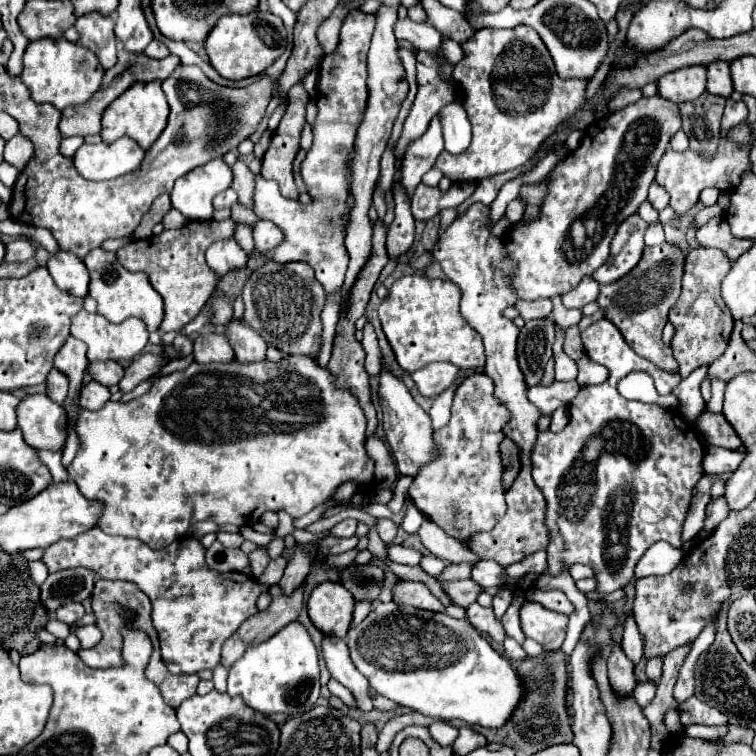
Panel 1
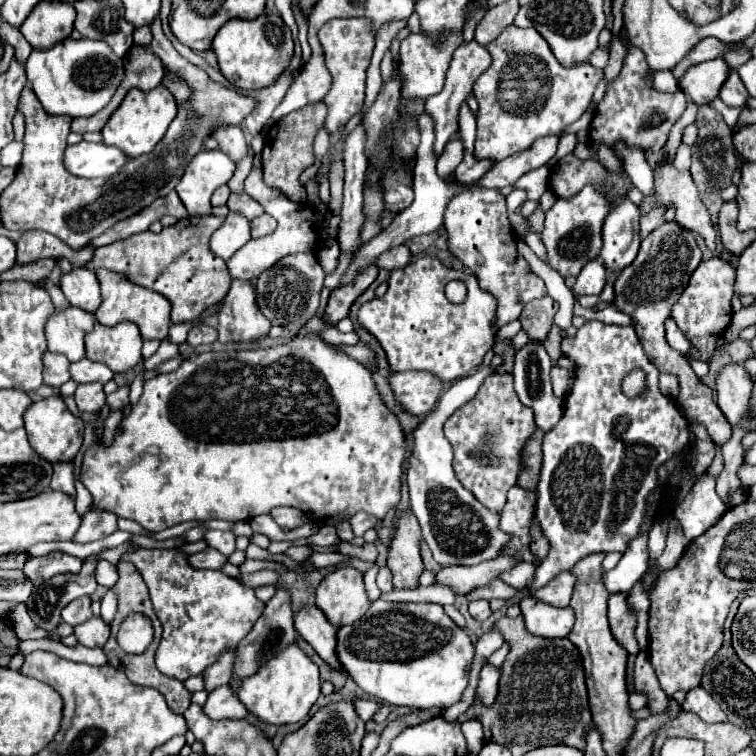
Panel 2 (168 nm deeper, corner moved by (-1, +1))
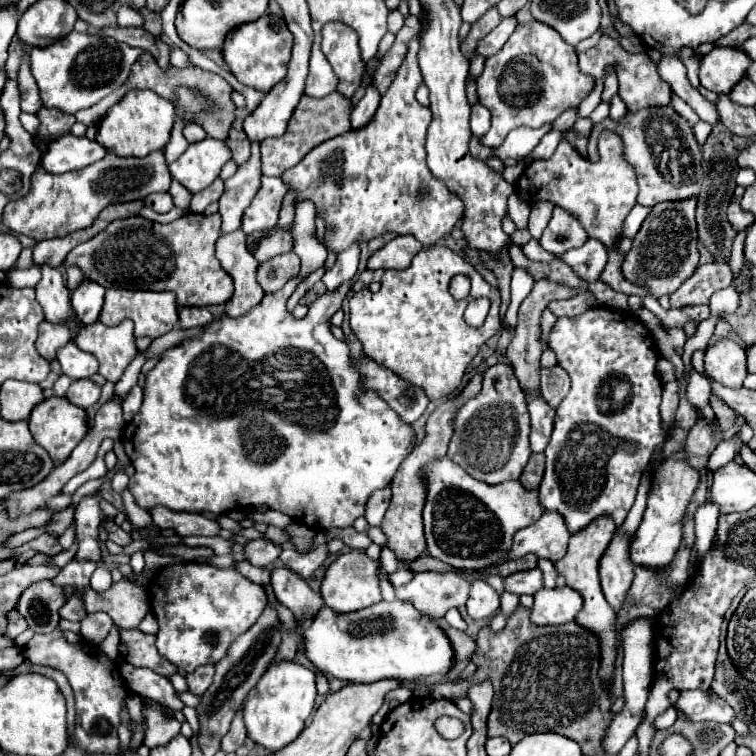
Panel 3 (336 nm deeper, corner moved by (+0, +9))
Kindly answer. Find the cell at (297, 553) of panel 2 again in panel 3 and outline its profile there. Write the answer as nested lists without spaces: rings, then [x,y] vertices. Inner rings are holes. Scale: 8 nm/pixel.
[[[263,538],[253,540],[245,546],[245,556],[255,566],[267,566],[273,560],[277,560],[279,554],[281,554],[281,546],[271,540],[263,540]]]

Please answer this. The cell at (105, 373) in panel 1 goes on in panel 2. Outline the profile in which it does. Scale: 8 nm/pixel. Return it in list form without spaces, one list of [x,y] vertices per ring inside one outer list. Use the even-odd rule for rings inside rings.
[[[82,358],[78,362],[70,364],[70,376],[78,384],[88,384],[88,382],[100,382],[106,384],[108,380],[114,378],[112,370],[100,362],[92,362],[88,358]]]

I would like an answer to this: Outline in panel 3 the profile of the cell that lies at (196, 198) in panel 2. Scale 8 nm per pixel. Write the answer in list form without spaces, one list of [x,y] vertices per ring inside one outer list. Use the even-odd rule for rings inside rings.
[[[205,138],[189,144],[189,148],[169,166],[171,176],[191,194],[205,190],[231,160],[231,150],[223,140]]]

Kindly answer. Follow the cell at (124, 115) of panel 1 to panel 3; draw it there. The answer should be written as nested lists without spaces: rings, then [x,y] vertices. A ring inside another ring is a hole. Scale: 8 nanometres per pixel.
[[[139,90],[125,94],[119,104],[115,104],[99,124],[97,142],[107,146],[107,150],[117,156],[137,156],[143,158],[153,150],[161,150],[171,136],[175,108],[159,94],[151,94],[151,90]]]

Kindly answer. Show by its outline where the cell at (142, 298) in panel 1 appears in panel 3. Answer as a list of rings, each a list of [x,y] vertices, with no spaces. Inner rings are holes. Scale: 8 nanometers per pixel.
[[[109,288],[105,292],[105,304],[101,310],[101,322],[107,326],[117,326],[121,320],[129,318],[135,322],[135,336],[159,338],[173,330],[179,322],[177,318],[175,294],[171,292],[149,292],[149,290],[127,290],[127,288]]]

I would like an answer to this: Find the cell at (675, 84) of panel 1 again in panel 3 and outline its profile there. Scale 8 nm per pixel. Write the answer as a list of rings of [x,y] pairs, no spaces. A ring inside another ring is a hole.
[[[713,48],[703,56],[699,66],[701,86],[717,94],[729,94],[731,88],[743,78],[751,58],[737,48]]]

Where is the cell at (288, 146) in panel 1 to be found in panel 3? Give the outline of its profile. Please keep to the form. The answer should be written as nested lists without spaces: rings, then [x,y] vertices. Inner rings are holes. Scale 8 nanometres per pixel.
[[[333,92],[325,98],[309,98],[303,96],[301,102],[297,104],[287,130],[279,138],[267,138],[261,142],[261,164],[263,164],[263,174],[265,176],[281,176],[285,170],[297,166],[305,154],[309,154],[315,146],[321,142],[335,138],[343,132],[349,132],[349,114],[351,114],[351,104],[347,98],[341,94]]]

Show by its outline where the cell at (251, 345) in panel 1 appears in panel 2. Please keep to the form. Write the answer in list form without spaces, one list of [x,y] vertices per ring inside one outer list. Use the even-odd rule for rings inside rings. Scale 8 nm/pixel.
[[[232,280],[230,292],[218,310],[218,342],[254,342],[268,334],[270,322],[256,306],[256,290],[248,280]]]

